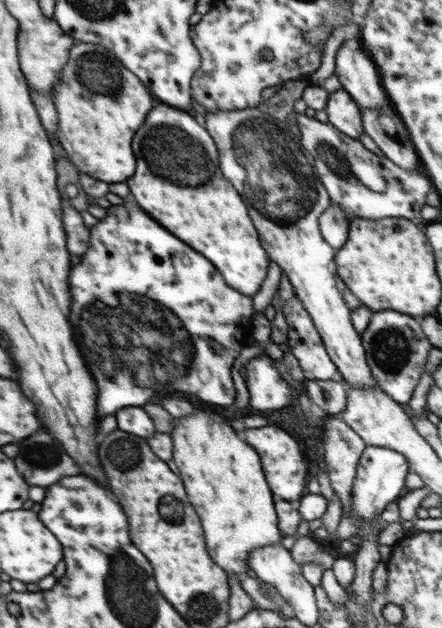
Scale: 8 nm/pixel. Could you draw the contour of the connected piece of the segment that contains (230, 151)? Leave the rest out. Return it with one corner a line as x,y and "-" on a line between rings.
256,108
238,111
207,112
206,129
213,137
219,151
219,163
224,177
236,187
242,201
246,201
248,213
257,229
262,247
271,261
275,261
294,286
298,301
306,308
313,319
313,324
322,338
330,359
336,364
342,380
356,389
370,389
377,386
370,366
366,361
366,352
361,335
354,329
351,310
344,303
344,298
336,286
334,278
335,255
333,247
321,236
318,226
320,215
332,203
329,193
316,175
312,158
301,144
300,135
286,121
280,121
268,113

